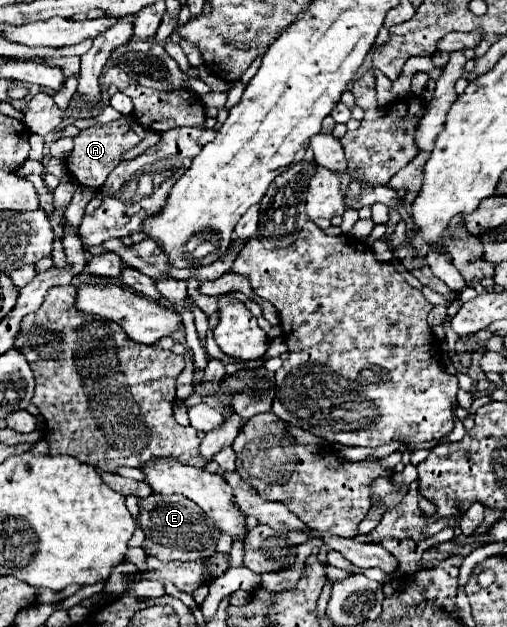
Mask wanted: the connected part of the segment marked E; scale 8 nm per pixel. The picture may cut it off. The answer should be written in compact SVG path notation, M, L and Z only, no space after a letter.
M155 495L139 499L139 525L145 531L143 549L161 561L195 561L215 553L219 529L185 495Z

